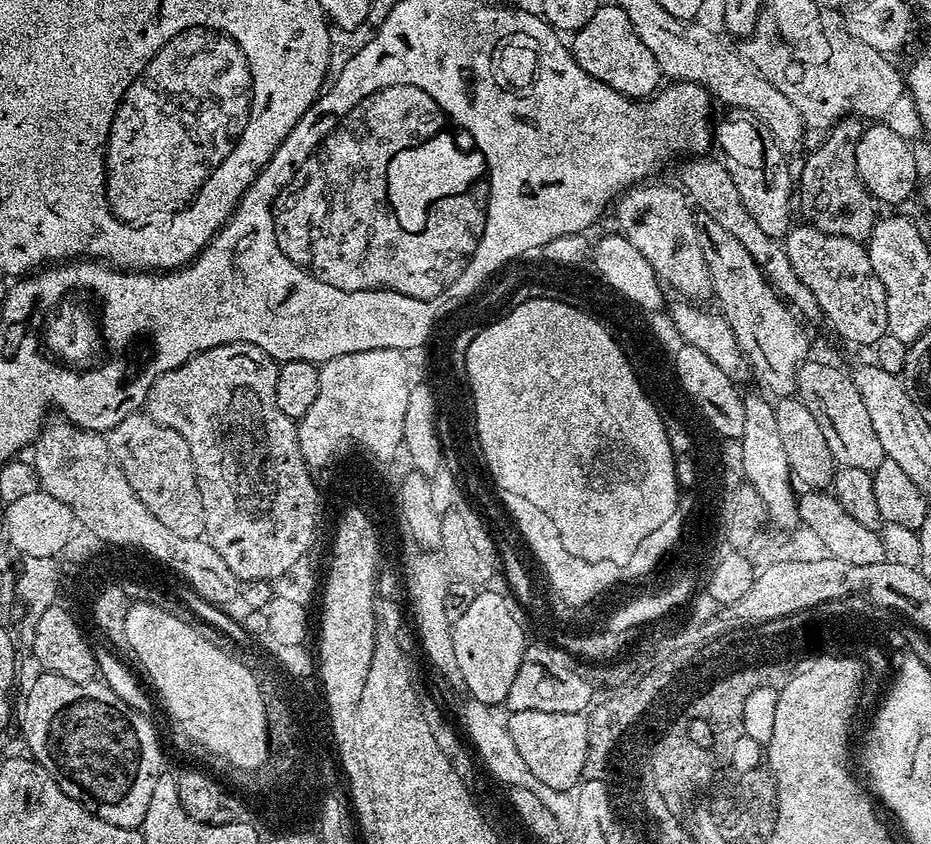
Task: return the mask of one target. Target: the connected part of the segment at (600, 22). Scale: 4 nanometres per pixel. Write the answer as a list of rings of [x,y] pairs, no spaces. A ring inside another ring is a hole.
[[[614,2],[601,3],[600,8],[594,10],[590,22],[586,22],[586,26],[582,26],[571,37],[570,51],[578,66],[582,66],[590,78],[606,82],[610,90],[618,90],[618,94],[632,100],[651,97],[661,87],[660,67],[658,62],[654,62],[654,54],[650,54],[642,38],[634,34],[634,26],[630,26],[626,10]]]

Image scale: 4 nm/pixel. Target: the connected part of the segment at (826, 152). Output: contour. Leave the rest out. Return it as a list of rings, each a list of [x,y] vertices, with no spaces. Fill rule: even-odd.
[[[845,118],[838,124],[833,124],[827,129],[824,141],[809,154],[798,168],[798,208],[804,211],[803,219],[813,228],[822,230],[827,236],[841,236],[861,242],[867,241],[874,230],[878,219],[877,201],[868,193],[868,188],[860,181],[858,162],[856,161],[856,144],[865,130],[865,121],[859,118]]]

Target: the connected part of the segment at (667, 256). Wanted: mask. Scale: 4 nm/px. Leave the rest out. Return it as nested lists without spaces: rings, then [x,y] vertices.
[[[641,182],[628,189],[627,192],[623,193],[615,201],[614,212],[616,208],[616,224],[618,227],[619,235],[625,236],[626,239],[630,242],[630,246],[635,246],[636,249],[642,254],[642,258],[646,258],[646,262],[650,262],[650,266],[656,271],[656,275],[660,277],[661,281],[669,289],[673,288],[677,292],[677,297],[683,298],[688,302],[700,302],[703,301],[703,296],[706,298],[712,296],[712,283],[710,282],[710,270],[706,270],[706,258],[702,258],[702,249],[698,247],[698,234],[696,233],[696,221],[694,219],[694,208],[690,203],[687,195],[675,183],[672,184],[652,184],[656,182]]]

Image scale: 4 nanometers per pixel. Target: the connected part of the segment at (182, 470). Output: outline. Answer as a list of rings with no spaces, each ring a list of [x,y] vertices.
[[[146,414],[122,418],[106,434],[109,452],[126,476],[134,494],[146,509],[154,514],[167,529],[183,538],[204,536],[204,511],[202,498],[198,498],[198,482],[190,458],[190,446],[186,446],[178,430],[154,422]]]

